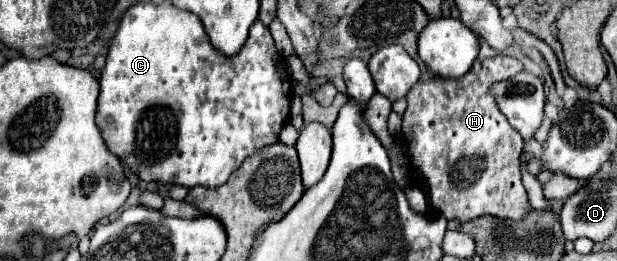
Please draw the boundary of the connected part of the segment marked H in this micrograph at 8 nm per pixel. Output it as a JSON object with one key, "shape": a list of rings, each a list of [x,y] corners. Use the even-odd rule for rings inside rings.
{"shape":[[[493,56],[493,58],[487,58],[477,72],[471,70],[463,78],[457,78],[457,80],[433,76],[431,80],[417,82],[407,94],[409,106],[407,106],[407,112],[403,114],[403,136],[405,136],[407,156],[411,164],[425,178],[425,184],[431,194],[431,204],[447,220],[455,218],[463,224],[483,214],[509,218],[509,220],[521,220],[531,210],[527,192],[521,184],[521,172],[519,172],[519,156],[523,150],[523,138],[517,130],[509,126],[507,118],[497,108],[495,96],[491,94],[493,84],[509,80],[521,70],[523,70],[523,64],[517,58]]]}

